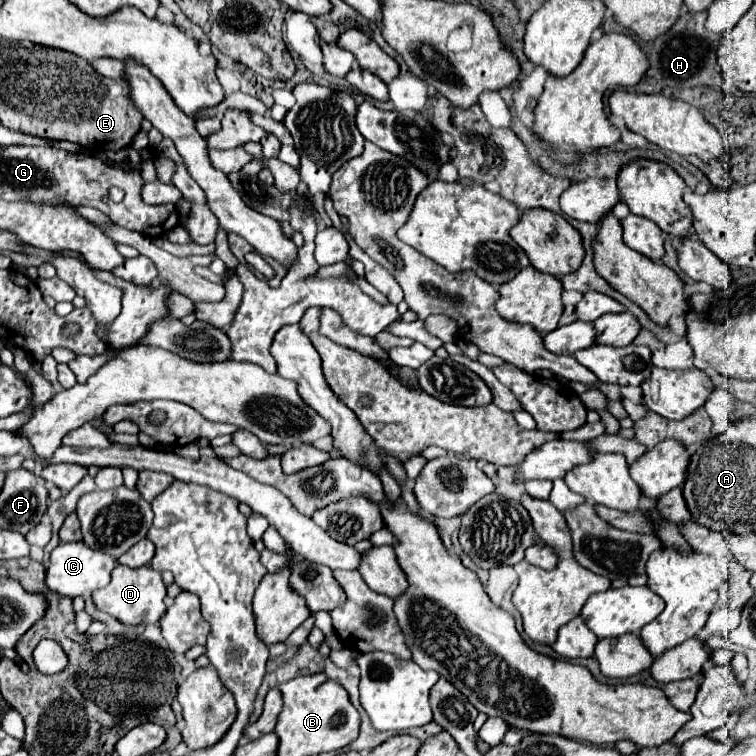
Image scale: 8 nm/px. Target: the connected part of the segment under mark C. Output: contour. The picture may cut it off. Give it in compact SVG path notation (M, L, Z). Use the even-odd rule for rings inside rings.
M67 542L59 544L51 558L49 558L49 568L47 568L47 586L55 592L61 592L65 596L87 596L99 588L105 588L111 582L111 570L115 568L117 560L109 556L107 552L95 550L85 546L83 542Z

